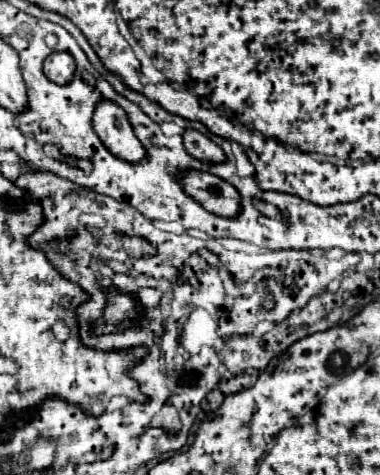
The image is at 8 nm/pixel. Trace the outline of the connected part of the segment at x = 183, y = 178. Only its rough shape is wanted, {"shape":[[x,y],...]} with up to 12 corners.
{"shape":[[184,170],[178,182],[204,210],[236,216],[240,196],[226,180]]}

